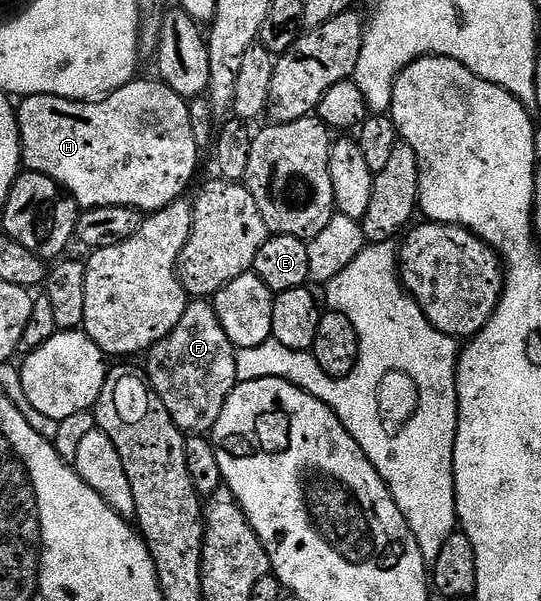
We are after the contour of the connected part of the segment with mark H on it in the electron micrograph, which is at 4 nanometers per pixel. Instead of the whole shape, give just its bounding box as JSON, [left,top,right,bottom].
[17,80,200,212]

